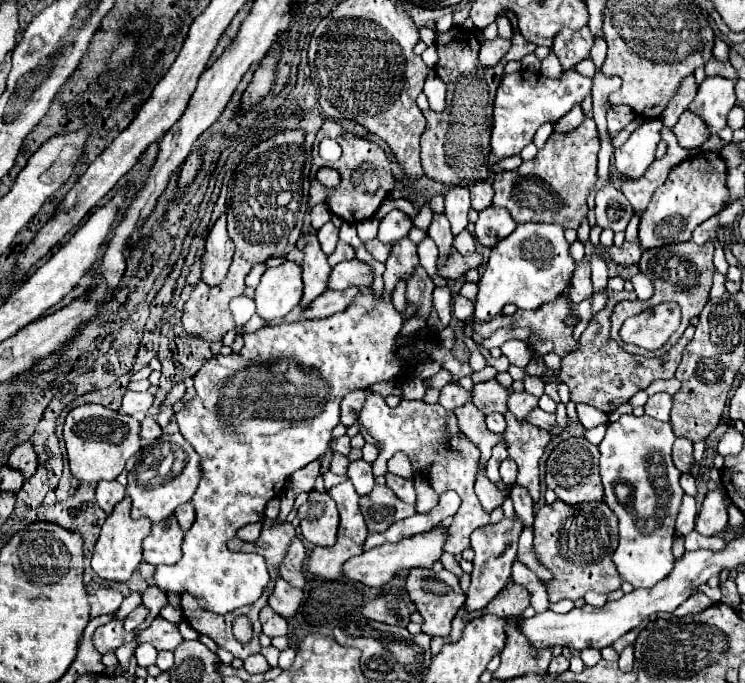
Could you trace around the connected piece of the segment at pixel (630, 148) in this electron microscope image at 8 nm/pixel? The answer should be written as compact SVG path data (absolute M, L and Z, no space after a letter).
M659 118L645 120L641 128L637 128L627 142L615 150L615 166L627 178L639 178L647 166L655 160L655 148L659 138L659 130L663 122Z

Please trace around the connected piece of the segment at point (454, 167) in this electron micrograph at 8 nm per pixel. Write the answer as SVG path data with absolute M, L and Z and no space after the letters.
M453 26L443 34L435 32L435 48L439 54L435 74L447 86L447 108L443 114L435 114L431 110L425 112L427 128L421 136L421 164L429 178L447 186L471 186L491 176L485 168L491 158L491 112L505 60L493 68L481 66L477 58L479 46L481 44L475 38L475 32L463 26Z

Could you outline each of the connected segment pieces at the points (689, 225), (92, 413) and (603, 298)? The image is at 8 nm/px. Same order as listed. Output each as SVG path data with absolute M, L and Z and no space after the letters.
M701 152L687 158L683 164L671 170L671 176L659 186L645 208L639 224L639 240L643 250L659 248L667 244L687 242L691 232L707 218L719 214L725 208L729 190L725 186L725 164L717 152Z
M83 404L73 408L67 414L63 436L71 472L83 482L115 480L123 472L125 462L141 448L139 422L131 416L113 412L101 404Z
M605 288L599 290L599 292L593 292L591 294L591 310L593 310L591 316L595 316L599 310L603 310L605 304L607 304L607 292L605 292Z

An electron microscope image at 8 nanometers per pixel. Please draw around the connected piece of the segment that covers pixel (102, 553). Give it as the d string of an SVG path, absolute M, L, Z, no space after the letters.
M125 496L115 510L107 516L103 528L101 528L101 536L95 544L95 552L91 558L91 568L95 570L97 576L105 578L105 580L113 580L113 582L127 582L127 578L131 578L131 574L137 570L137 566L143 560L143 548L141 542L143 538L149 534L151 530L151 522L147 518L139 518L133 520L129 516L131 512L131 498Z

